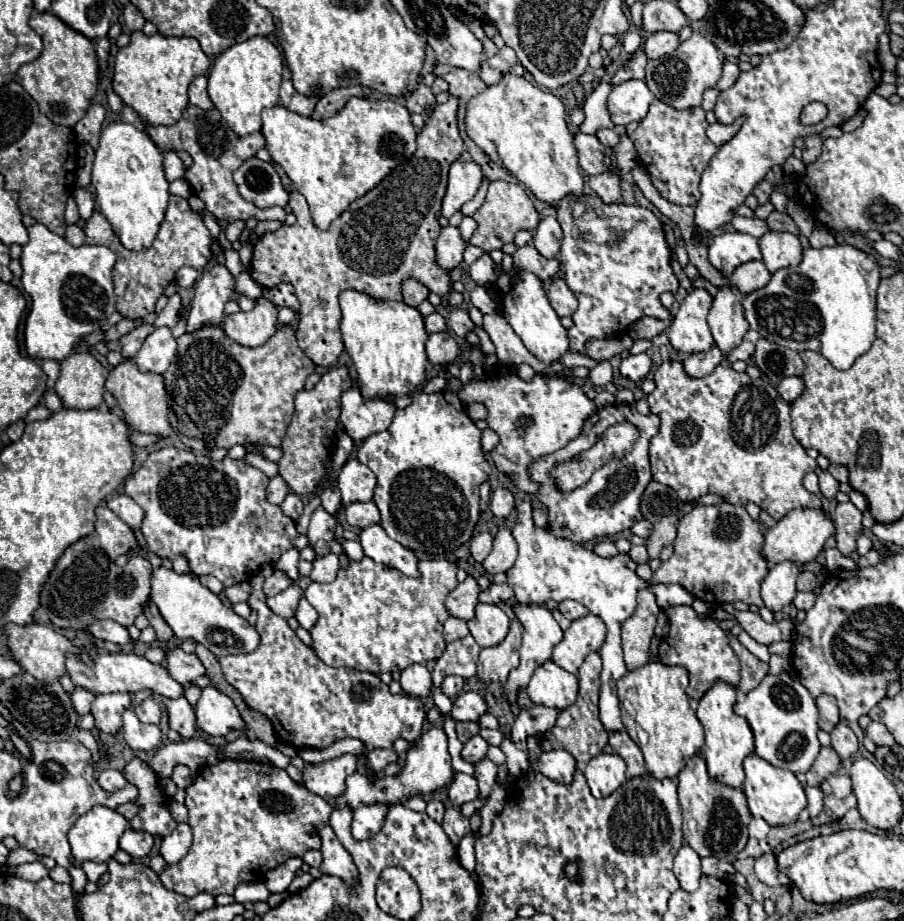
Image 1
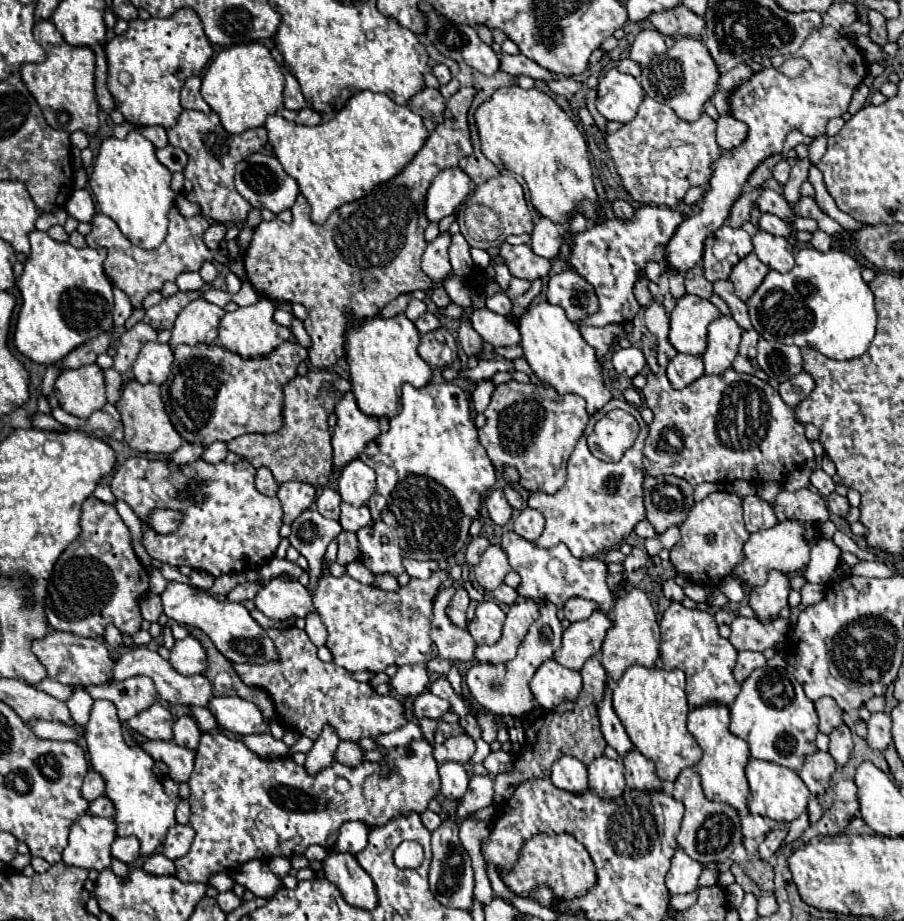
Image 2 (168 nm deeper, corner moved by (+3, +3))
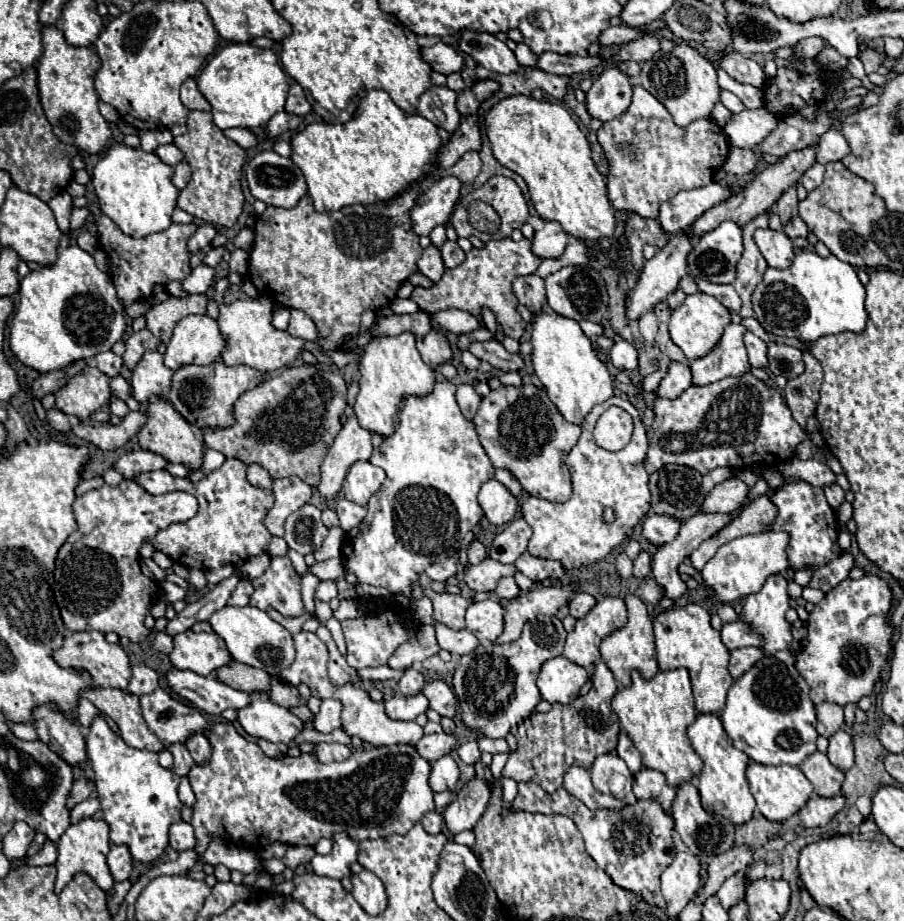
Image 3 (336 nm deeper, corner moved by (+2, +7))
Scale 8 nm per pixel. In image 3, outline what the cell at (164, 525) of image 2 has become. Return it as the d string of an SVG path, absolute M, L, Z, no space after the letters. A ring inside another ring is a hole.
M123 480L119 488L111 488L105 484L83 496L77 496L73 512L77 518L77 530L61 546L55 564L55 582L57 582L55 600L61 610L63 624L75 632L79 630L99 630L103 634L117 632L119 636L127 636L131 642L143 642L147 638L147 628L143 636L143 620L151 608L151 600L157 594L159 586L141 572L139 546L143 544L143 540L152 540L159 530L175 522L191 520L197 514L197 498L187 492L169 492L161 496L151 496L135 482Z

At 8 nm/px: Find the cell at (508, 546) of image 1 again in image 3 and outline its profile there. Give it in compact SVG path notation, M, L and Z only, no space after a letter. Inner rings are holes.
M487 556L477 566L471 566L465 574L465 582L475 592L493 592L497 582L505 576L513 576L517 568L513 564L501 564L495 562L491 556Z

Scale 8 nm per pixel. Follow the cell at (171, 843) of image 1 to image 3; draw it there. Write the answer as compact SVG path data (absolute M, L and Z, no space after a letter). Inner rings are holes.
M175 822L171 824L169 830L169 846L177 852L189 850L195 846L195 836L193 836L193 826L187 822Z

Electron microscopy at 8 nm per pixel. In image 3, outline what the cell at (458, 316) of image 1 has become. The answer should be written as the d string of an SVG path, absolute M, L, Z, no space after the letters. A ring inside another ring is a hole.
M489 340L489 342L471 342L469 344L469 352L473 356L477 356L479 360L489 362L491 366L499 368L499 370L521 370L523 368L523 360L519 354L509 354L501 342L497 340Z

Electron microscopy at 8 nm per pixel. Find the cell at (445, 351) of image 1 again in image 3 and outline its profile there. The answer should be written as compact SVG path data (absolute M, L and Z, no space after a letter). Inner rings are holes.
M431 330L427 336L419 338L417 350L419 350L423 362L429 366L439 366L439 364L445 364L451 360L451 348L437 330Z

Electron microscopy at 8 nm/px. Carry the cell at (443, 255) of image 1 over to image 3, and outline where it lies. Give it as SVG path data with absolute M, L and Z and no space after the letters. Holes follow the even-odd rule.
M429 246L423 250L423 256L419 258L417 262L417 268L421 274L425 274L427 278L431 278L433 282L439 282L439 278L443 276L445 272L445 264L443 264L443 258L441 258L441 250L437 246Z

